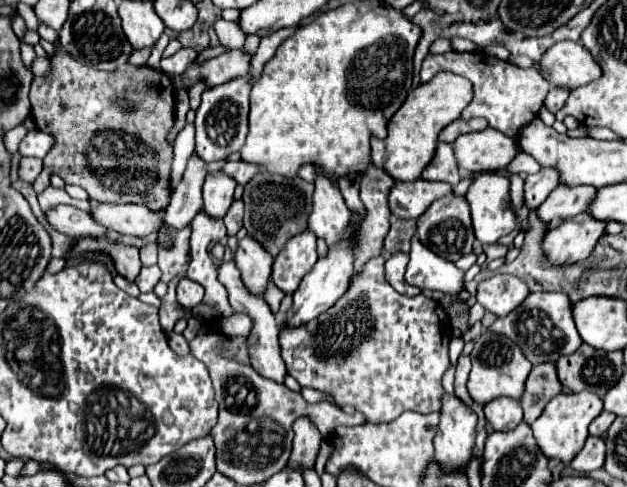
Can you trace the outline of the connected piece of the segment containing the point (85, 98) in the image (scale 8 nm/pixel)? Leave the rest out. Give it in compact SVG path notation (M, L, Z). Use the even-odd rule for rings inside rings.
M58 48L58 54L52 58L52 72L46 78L32 80L30 102L38 130L50 132L56 138L54 148L44 158L42 174L32 184L36 194L50 186L52 174L58 174L66 184L84 188L90 200L98 204L140 204L158 212L168 208L172 196L170 168L174 150L166 136L174 124L174 84L166 74L148 66L136 68L130 64L124 64L114 72L102 72L80 64ZM120 102L130 102L130 108L122 108Z

